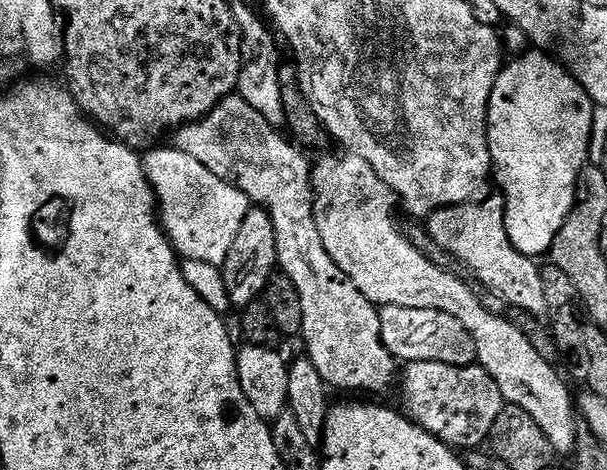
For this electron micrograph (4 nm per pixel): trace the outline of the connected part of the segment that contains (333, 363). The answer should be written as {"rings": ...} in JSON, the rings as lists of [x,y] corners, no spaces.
{"rings":[[[238,95],[226,97],[224,101],[217,103],[217,107],[210,109],[199,121],[192,121],[190,125],[184,125],[174,130],[174,137],[174,148],[185,151],[185,155],[193,155],[193,159],[197,159],[197,163],[201,163],[204,167],[209,167],[209,171],[213,171],[213,175],[217,175],[217,179],[225,179],[225,183],[237,187],[237,191],[241,191],[251,200],[252,206],[265,210],[269,215],[269,219],[273,219],[273,231],[277,237],[277,255],[279,256],[277,265],[281,272],[289,275],[289,279],[293,279],[293,283],[297,287],[297,295],[301,295],[301,311],[303,312],[301,341],[307,344],[305,356],[313,363],[313,367],[317,367],[317,371],[321,371],[321,379],[325,379],[325,383],[332,390],[360,389],[363,393],[383,393],[394,381],[396,384],[397,369],[395,373],[395,368],[397,368],[397,362],[390,351],[383,345],[379,309],[369,299],[365,299],[365,295],[361,295],[361,291],[357,291],[357,287],[353,287],[353,283],[347,278],[345,271],[341,271],[341,267],[337,267],[337,263],[333,263],[333,259],[329,259],[329,251],[325,251],[325,243],[321,243],[321,235],[317,231],[317,223],[313,215],[313,195],[311,194],[311,170],[313,165],[310,160],[307,162],[308,154],[300,146],[288,140],[276,126],[270,125],[265,119],[265,115],[260,115],[257,111],[253,111],[253,107],[249,107],[249,103],[245,103],[245,99]]]}

